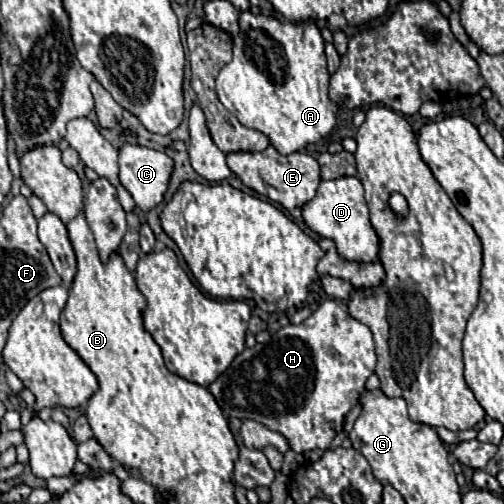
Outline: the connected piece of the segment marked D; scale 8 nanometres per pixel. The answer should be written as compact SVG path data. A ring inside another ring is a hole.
M357 177L321 181L315 199L303 207L303 219L311 231L335 241L339 255L347 261L379 263L379 237L369 219L369 207L363 197L363 185Z

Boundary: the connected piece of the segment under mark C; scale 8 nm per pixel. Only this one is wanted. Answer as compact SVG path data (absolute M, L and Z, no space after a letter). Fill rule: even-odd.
M123 143L119 147L119 169L121 169L119 171L121 185L133 195L139 209L149 211L163 201L163 195L167 191L169 177L171 177L171 171L173 171L173 161L171 161L171 157L167 157L161 151L141 147L141 145L135 145L135 143Z

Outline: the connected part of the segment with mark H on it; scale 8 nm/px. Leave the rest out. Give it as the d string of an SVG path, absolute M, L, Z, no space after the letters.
M327 299L299 325L281 327L269 343L255 345L239 353L231 367L219 379L209 385L211 395L225 413L225 417L253 419L279 431L295 453L307 453L313 449L327 449L337 433L343 431L343 419L353 405L359 401L359 391L365 389L367 377L375 371L375 341L371 329L349 315L337 301Z

